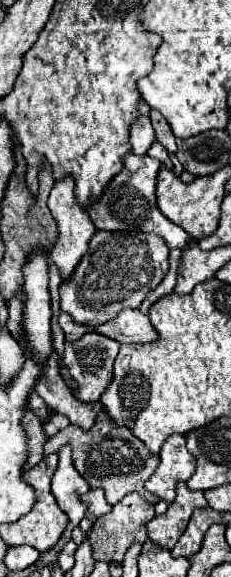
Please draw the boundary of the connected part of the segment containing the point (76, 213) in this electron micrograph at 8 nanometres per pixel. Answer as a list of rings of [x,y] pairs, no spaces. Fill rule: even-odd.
[[[64,177],[62,181],[56,181],[56,185],[54,185],[54,189],[50,191],[50,197],[48,197],[48,209],[52,211],[52,217],[56,219],[58,229],[60,229],[60,237],[58,237],[58,243],[54,245],[54,249],[50,253],[50,259],[58,265],[62,281],[68,281],[72,277],[76,265],[80,263],[82,255],[88,251],[88,241],[96,233],[96,227],[90,221],[88,213],[84,209],[80,209],[80,205],[76,203],[72,177]]]

